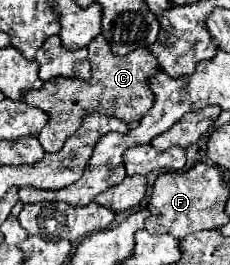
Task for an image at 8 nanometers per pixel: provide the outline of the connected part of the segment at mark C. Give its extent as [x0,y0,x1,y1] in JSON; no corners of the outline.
[24,35,160,153]

